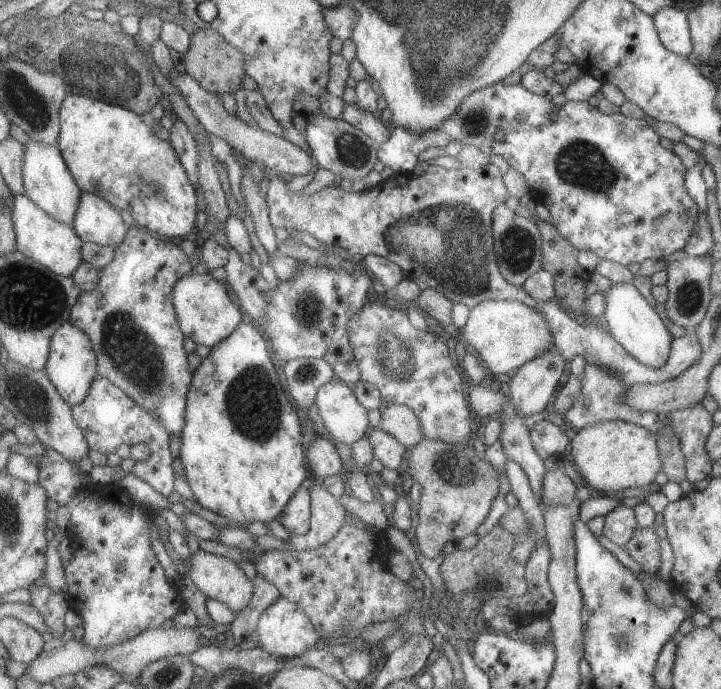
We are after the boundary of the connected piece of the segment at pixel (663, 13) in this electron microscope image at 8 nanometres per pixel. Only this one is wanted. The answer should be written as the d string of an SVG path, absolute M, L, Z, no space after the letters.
M663 7L651 16L657 37L670 52L692 57L690 29L685 12L679 8Z

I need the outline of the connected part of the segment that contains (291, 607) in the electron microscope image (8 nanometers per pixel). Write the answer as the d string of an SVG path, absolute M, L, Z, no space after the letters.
M285 596L279 598L277 602L274 602L273 606L269 606L263 612L258 623L258 634L259 647L267 650L267 653L281 658L281 660L303 656L311 648L319 646L318 644L322 640L311 618L295 602L285 598Z

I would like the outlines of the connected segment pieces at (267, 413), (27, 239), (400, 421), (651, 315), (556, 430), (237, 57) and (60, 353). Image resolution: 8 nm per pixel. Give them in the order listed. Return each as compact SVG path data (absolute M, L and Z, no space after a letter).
M242 322L232 336L229 336L226 340L221 340L220 344L212 348L211 354L201 361L195 371L196 375L193 378L193 386L188 398L186 426L182 432L183 448L180 458L185 464L185 474L187 474L189 485L195 494L196 502L205 509L213 511L238 525L247 525L249 522L255 521L268 525L280 519L293 496L303 487L303 482L307 482L308 476L312 475L312 471L307 471L308 460L305 457L307 456L305 455L305 448L303 448L303 428L301 428L301 424L304 418L299 418L300 410L295 410L295 404L291 404L291 398L287 398L287 392L285 392L285 388L279 380L279 372L273 364L269 344L270 342L267 342L267 338L265 338L265 333L256 323Z
M26 194L16 196L15 202L13 202L12 218L17 234L18 251L25 256L37 260L52 272L65 277L74 276L81 264L84 264L83 258L81 258L81 246L84 241L77 234L74 226L57 220L55 216L51 216L33 200L30 200Z
M386 404L381 410L378 427L395 436L408 449L425 439L417 414L406 405Z
M611 282L601 294L605 300L603 322L613 339L639 364L647 368L665 366L673 338L635 286L631 282Z
M548 420L537 422L534 426L530 436L537 455L543 460L550 456L561 458L569 440L560 426L556 426Z
M198 28L192 34L191 47L184 56L185 71L209 90L212 94L223 96L237 94L243 87L243 78L247 75L245 70L245 56L243 52L229 44L229 42L213 28Z
M73 322L63 324L53 336L52 352L47 364L48 376L55 384L61 397L71 407L85 402L92 391L93 380L97 378L99 368L99 356L93 349L91 338L88 334L77 328Z

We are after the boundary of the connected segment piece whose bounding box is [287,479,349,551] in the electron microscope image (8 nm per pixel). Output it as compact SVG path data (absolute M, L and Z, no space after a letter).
M315 479L309 484L312 494L312 524L308 534L293 535L288 544L293 551L317 549L337 536L346 524L349 510L327 488L325 482Z

